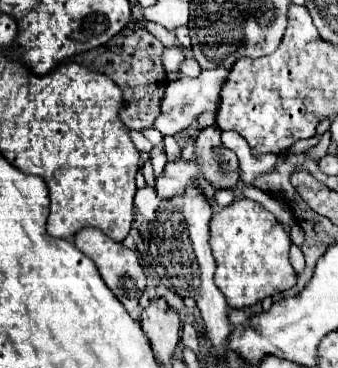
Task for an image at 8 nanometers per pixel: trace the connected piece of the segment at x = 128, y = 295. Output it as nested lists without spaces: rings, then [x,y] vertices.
[[[83,228],[81,232],[77,232],[75,246],[95,262],[103,282],[109,286],[109,290],[115,294],[115,298],[127,308],[127,312],[133,312],[139,306],[139,298],[145,290],[145,274],[143,274],[137,254],[133,250],[125,248],[123,244],[109,240],[109,236],[105,236],[97,228]]]

